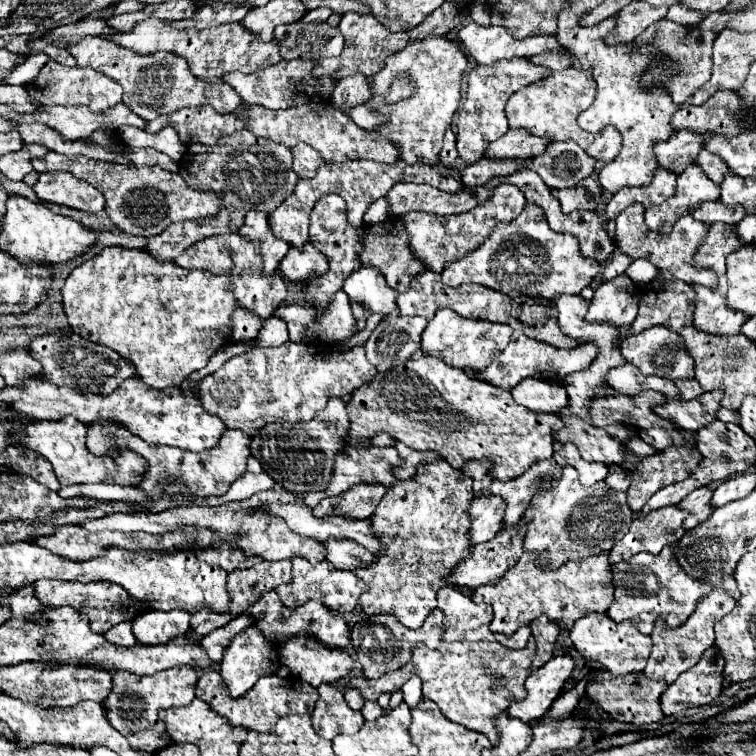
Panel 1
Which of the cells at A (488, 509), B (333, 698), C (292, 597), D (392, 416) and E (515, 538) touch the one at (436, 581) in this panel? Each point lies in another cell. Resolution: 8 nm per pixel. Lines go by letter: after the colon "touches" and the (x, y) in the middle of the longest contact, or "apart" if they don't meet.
A: touches (470, 521)
B: apart
C: touches (362, 590)
D: touches (450, 464)
E: touches (457, 565)

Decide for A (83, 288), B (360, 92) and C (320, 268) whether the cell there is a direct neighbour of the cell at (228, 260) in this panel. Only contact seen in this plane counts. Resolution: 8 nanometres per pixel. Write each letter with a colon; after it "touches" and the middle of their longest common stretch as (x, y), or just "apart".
A: touches (212, 273)
B: apart
C: touches (282, 275)

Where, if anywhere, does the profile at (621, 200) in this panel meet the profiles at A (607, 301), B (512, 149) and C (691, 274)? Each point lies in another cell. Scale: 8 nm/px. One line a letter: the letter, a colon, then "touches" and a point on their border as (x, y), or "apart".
A: apart
B: apart
C: touches (628, 206)

